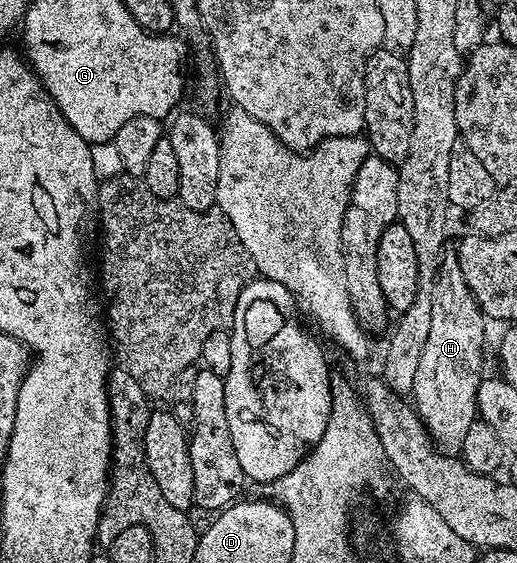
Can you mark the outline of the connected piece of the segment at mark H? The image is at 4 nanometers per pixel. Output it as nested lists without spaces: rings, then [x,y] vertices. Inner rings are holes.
[[[451,273],[450,281],[443,280],[434,294],[428,343],[424,343],[424,351],[420,351],[420,364],[416,367],[416,379],[411,389],[418,418],[425,423],[427,433],[442,447],[461,446],[464,435],[468,435],[468,427],[472,427],[478,417],[478,387],[484,380],[482,336],[487,325],[482,308],[464,283],[462,274]]]

